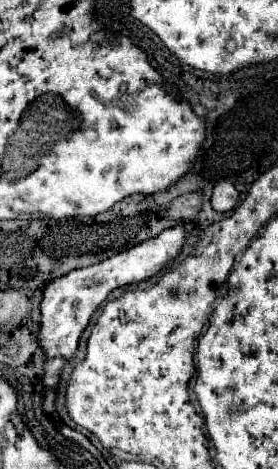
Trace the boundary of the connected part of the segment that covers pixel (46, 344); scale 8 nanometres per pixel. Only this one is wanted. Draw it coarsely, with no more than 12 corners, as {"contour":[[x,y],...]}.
{"contour":[[184,228],[164,230],[44,288],[38,346],[56,388],[96,308],[180,252]]}

